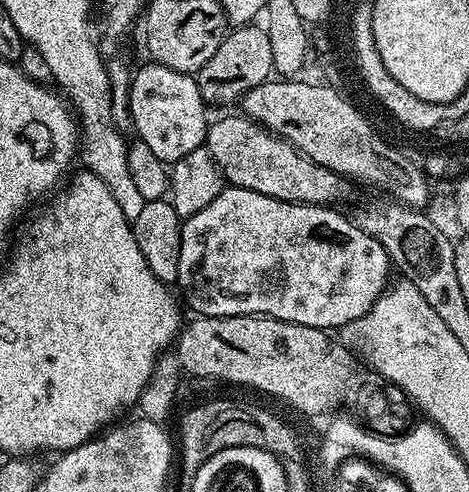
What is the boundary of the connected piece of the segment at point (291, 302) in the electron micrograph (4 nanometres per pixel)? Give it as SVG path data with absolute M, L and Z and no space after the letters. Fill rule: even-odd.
M226 187L220 192L218 199L214 199L214 203L202 207L202 211L198 211L198 215L183 218L180 227L182 251L178 251L178 279L175 284L184 292L189 307L193 309L191 312L201 317L241 317L255 313L257 317L273 317L279 321L289 321L295 325L305 325L325 331L333 331L332 329L338 328L339 325L351 326L372 311L372 304L388 288L390 262L382 243L378 243L378 239L366 235L366 231L362 231L356 226L355 220L348 218L347 221L338 210L339 208L327 205L301 205L299 201L279 201L270 195L262 195L258 191Z

